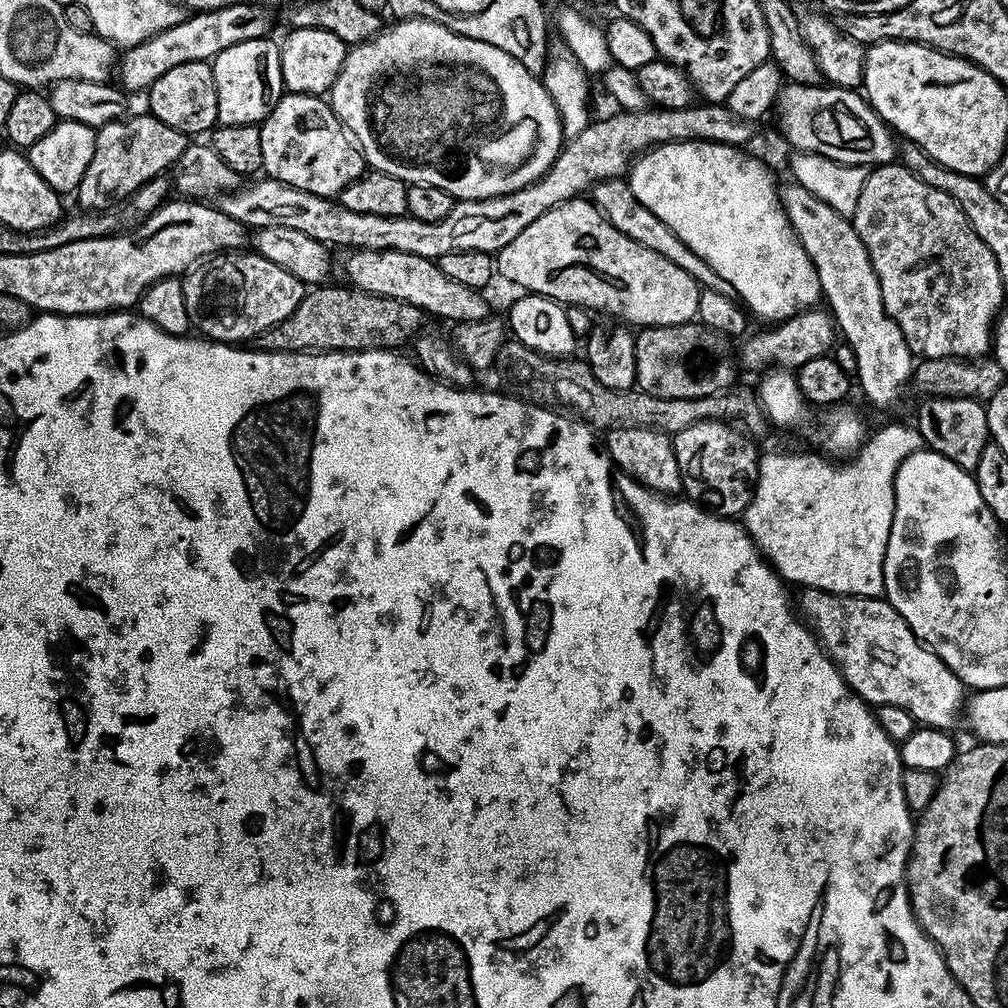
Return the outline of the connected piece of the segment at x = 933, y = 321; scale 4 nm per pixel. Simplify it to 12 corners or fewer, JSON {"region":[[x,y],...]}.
{"region":[[899,162],[850,219],[913,357],[975,360],[990,246]]}

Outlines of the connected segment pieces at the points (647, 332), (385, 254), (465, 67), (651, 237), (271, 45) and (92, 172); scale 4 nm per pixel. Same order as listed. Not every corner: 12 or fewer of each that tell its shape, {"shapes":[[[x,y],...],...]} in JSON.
{"shapes":[[[640,328],[635,387],[706,398],[737,383],[729,337]],[[398,250],[347,253],[351,287],[398,298],[429,317],[478,320],[480,290],[435,260]],[[397,19],[345,51],[332,113],[367,167],[457,201],[566,140],[543,79]],[[627,179],[598,181],[596,209],[626,238],[682,266],[701,289],[733,295]],[[272,38],[211,61],[220,124],[259,125],[286,89]],[[157,116],[96,129],[74,193],[109,208],[179,161],[189,137]]]}

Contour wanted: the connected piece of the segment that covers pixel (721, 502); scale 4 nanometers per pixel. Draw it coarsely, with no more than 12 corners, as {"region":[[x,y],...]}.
{"region":[[723,420],[672,445],[687,499],[725,518],[750,506],[761,453]]}

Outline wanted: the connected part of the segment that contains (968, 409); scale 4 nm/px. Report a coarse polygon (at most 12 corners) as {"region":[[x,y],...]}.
{"region":[[933,396],[914,419],[925,445],[975,473],[990,442],[986,410]]}

